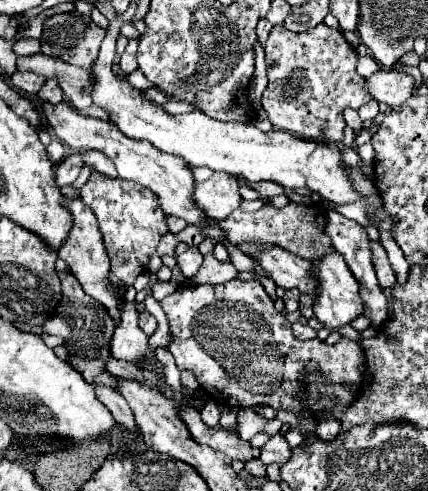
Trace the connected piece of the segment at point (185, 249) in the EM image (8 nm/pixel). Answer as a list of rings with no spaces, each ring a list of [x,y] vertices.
[[[181,242],[177,246],[177,266],[181,268],[185,278],[195,276],[197,270],[201,268],[201,264],[203,264],[203,254],[199,252],[199,248],[187,246],[185,242]]]

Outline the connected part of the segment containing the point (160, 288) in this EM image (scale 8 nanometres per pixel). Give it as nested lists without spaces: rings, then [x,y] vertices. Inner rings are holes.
[[[171,282],[156,283],[152,288],[152,295],[157,301],[161,301],[163,298],[173,294],[176,286]]]

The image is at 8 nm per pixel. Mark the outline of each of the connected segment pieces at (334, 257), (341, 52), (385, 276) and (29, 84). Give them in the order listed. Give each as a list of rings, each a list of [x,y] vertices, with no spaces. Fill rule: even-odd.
[[[329,252],[321,258],[311,260],[311,264],[313,264],[311,278],[317,284],[317,296],[313,304],[315,316],[325,324],[327,330],[333,330],[335,326],[341,326],[341,324],[349,324],[353,318],[357,318],[363,312],[363,302],[359,296],[359,282],[347,268],[347,262],[339,252]]]
[[[319,24],[307,32],[291,32],[285,26],[273,26],[265,42],[269,84],[263,92],[263,108],[271,124],[279,130],[299,134],[307,140],[343,142],[343,110],[359,110],[371,100],[365,78],[357,74],[357,52],[345,36]]]
[[[377,240],[377,246],[373,246],[373,266],[375,266],[375,272],[377,272],[377,280],[379,280],[379,286],[381,288],[391,288],[397,278],[395,278],[395,272],[389,264],[389,258],[387,258],[387,252],[383,248],[383,244]]]
[[[15,72],[11,76],[11,82],[15,88],[25,90],[25,92],[39,92],[43,88],[43,84],[47,82],[45,76],[37,76],[35,72]]]

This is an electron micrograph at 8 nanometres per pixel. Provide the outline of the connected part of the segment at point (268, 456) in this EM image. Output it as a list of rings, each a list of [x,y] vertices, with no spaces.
[[[277,432],[277,434],[273,434],[273,436],[269,438],[269,442],[263,446],[259,460],[261,460],[263,464],[273,464],[273,462],[283,464],[283,462],[289,460],[289,456],[291,456],[291,446],[287,444],[285,436],[283,436],[281,432]]]

